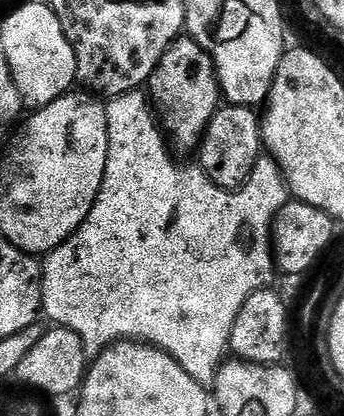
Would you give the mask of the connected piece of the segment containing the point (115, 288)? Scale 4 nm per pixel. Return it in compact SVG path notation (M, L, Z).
M140 89L108 99L105 111L107 112L107 164L103 172L101 191L97 193L95 204L85 217L84 224L66 242L44 255L40 263L41 310L44 317L46 314L53 321L50 323L56 324L62 330L75 332L75 336L79 336L79 340L85 345L86 355L96 356L113 343L122 340L143 342L147 346L156 346L158 350L170 354L181 365L183 372L187 372L187 376L191 376L197 382L212 383L229 350L229 337L235 320L239 316L239 308L243 308L243 304L247 304L249 297L257 290L264 290L274 285L275 259L271 243L271 229L273 218L285 207L285 203L290 201L289 187L285 185L285 177L281 175L276 162L268 156L257 159L253 175L237 190L224 190L211 184L211 180L201 171L200 165L180 166L177 163L180 161L171 153L163 137L162 127L155 121L154 111L146 95Z

